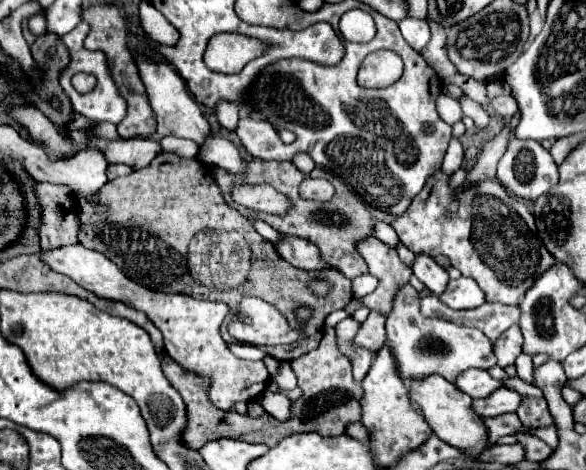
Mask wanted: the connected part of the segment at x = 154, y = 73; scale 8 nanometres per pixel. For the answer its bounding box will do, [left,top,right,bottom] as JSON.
[135,56,211,152]

